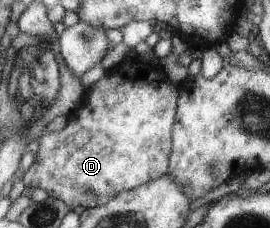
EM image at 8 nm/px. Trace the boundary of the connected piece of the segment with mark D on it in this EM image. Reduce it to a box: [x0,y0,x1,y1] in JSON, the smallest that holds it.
[21,59,178,210]

